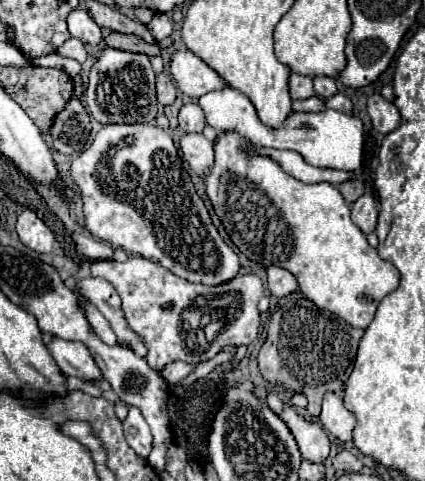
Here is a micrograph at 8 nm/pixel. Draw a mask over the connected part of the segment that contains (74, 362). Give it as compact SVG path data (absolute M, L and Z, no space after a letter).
M53 338L47 346L51 350L51 356L57 360L59 368L67 376L77 376L81 380L103 380L103 374L91 350L83 342L69 342L69 340Z

